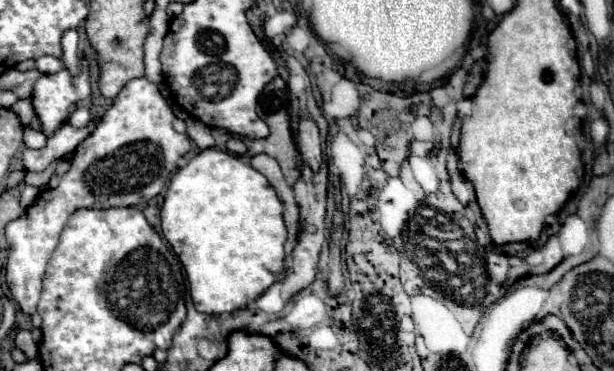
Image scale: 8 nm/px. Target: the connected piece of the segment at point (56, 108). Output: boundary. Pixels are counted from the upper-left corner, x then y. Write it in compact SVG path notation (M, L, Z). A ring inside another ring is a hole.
M82 61L82 71L78 77L72 77L68 71L54 75L42 75L34 83L32 103L36 115L42 123L42 133L48 137L68 119L68 109L82 99L90 97L88 83L88 61Z

